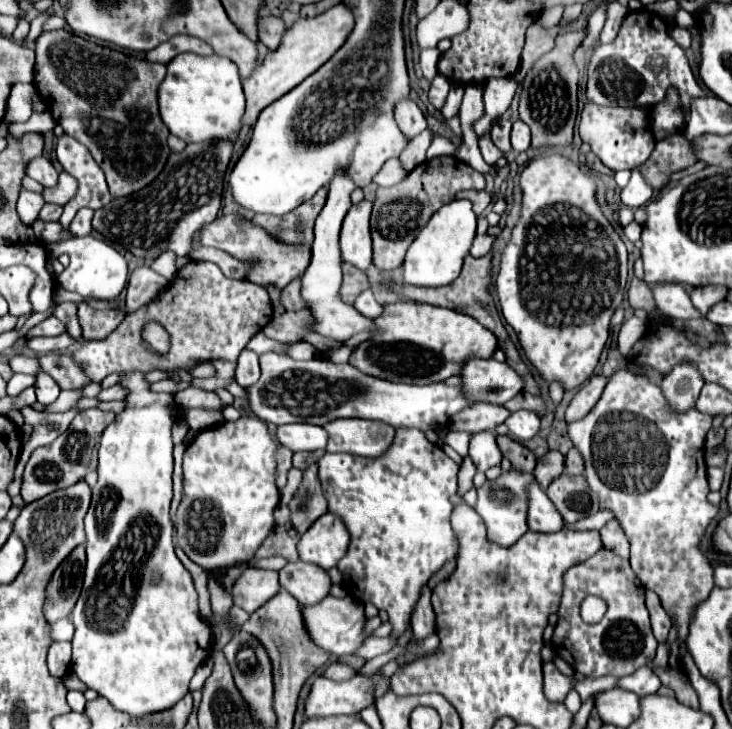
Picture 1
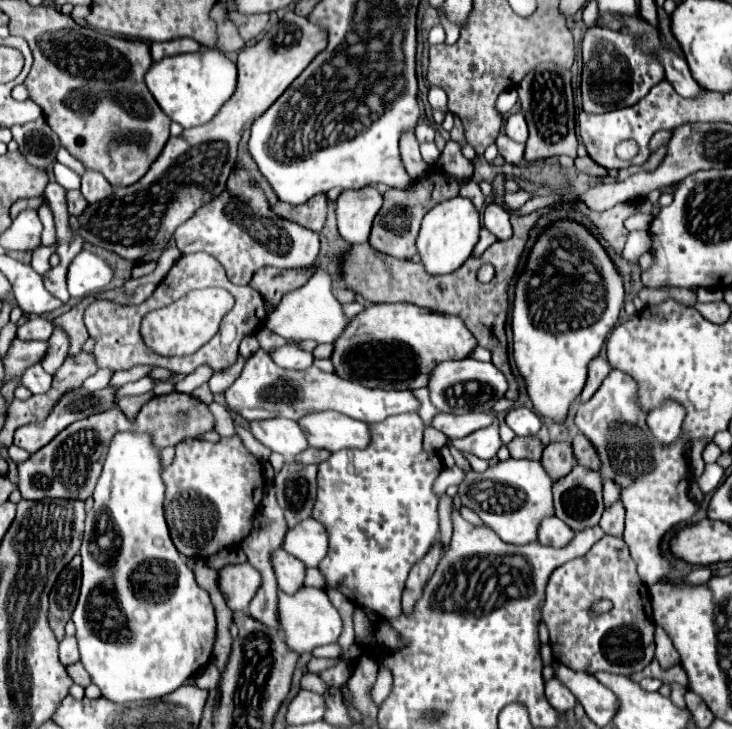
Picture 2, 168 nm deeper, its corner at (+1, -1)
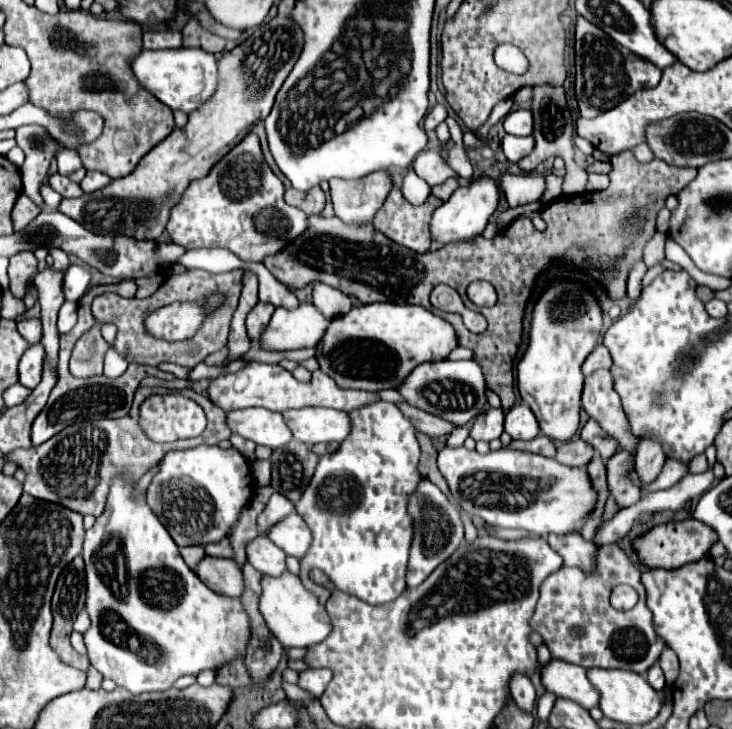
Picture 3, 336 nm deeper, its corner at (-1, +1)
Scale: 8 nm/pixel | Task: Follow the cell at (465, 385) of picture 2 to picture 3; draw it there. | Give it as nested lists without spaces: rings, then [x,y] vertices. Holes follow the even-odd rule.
[[[442,360],[442,362],[424,362],[422,366],[416,366],[414,374],[406,378],[406,386],[398,386],[398,392],[406,404],[430,412],[434,416],[440,416],[456,426],[464,426],[480,412],[484,412],[486,408],[484,388],[486,382],[482,370],[474,360],[458,360],[458,362]]]

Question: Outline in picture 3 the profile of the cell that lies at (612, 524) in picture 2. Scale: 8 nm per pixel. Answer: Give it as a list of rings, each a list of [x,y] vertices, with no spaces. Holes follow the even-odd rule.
[[[620,448],[606,462],[606,466],[608,466],[608,488],[610,488],[610,496],[616,498],[616,502],[620,504],[620,508],[626,508],[626,506],[638,502],[640,500],[640,488],[628,478],[628,474],[634,468],[632,454]]]

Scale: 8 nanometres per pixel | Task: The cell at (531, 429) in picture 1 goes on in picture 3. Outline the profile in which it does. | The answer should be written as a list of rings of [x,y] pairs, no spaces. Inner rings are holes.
[[[518,404],[518,406],[512,406],[506,412],[504,430],[514,440],[532,440],[534,436],[538,436],[540,426],[538,426],[536,416],[532,414],[532,410],[526,404]]]

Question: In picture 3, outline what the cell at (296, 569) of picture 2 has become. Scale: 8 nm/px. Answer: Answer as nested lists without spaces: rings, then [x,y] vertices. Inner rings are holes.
[[[258,536],[252,542],[248,542],[246,556],[248,562],[262,574],[280,576],[286,570],[286,554],[278,546],[274,546],[270,538]]]

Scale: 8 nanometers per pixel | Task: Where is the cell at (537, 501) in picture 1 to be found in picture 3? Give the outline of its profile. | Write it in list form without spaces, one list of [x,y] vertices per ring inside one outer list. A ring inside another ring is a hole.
[[[578,532],[564,534],[564,536],[550,534],[548,544],[562,556],[564,566],[576,566],[582,568],[582,572],[594,572],[598,546],[586,542]]]

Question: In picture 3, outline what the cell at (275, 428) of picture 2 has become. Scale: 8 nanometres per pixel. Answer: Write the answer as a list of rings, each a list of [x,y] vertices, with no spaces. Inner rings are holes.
[[[264,408],[230,410],[226,414],[226,424],[234,434],[240,434],[256,444],[264,444],[272,450],[286,446],[292,438],[282,414]]]

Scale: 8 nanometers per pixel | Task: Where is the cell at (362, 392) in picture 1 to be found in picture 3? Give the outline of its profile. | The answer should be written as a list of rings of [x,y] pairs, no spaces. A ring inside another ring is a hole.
[[[250,362],[246,368],[242,368],[238,372],[228,372],[228,374],[222,374],[222,376],[210,380],[208,398],[216,406],[220,406],[224,412],[230,412],[236,408],[248,408],[248,406],[262,406],[262,408],[268,408],[274,412],[282,412],[288,408],[302,408],[302,406],[324,406],[324,408],[336,408],[342,412],[350,412],[354,408],[360,408],[368,402],[378,400],[374,392],[340,388],[322,370],[316,370],[312,374],[312,382],[304,384],[304,382],[298,382],[280,364],[264,364],[264,362]]]

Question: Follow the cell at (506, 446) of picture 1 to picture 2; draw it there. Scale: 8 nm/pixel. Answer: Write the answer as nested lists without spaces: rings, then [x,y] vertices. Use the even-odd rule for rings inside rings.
[[[518,436],[506,446],[512,458],[528,458],[528,460],[540,460],[544,448],[538,438],[518,438]]]

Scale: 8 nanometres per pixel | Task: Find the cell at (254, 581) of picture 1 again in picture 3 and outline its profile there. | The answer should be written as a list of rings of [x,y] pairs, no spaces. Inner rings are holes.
[[[206,556],[202,562],[198,562],[198,568],[194,568],[194,572],[210,590],[218,594],[240,596],[244,590],[242,570],[234,560]]]

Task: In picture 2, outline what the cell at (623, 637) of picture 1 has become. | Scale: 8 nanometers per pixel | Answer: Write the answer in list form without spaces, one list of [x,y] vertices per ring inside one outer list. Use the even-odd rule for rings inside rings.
[[[604,536],[600,542],[590,548],[590,552],[582,558],[570,560],[556,568],[550,576],[546,588],[546,602],[542,606],[542,620],[550,632],[550,646],[554,652],[554,660],[572,668],[582,670],[588,674],[594,672],[610,672],[610,674],[634,674],[644,670],[654,658],[654,622],[652,622],[652,606],[648,596],[648,586],[644,586],[636,574],[636,564],[630,558],[628,546],[622,538]],[[608,598],[612,600],[612,610],[602,616],[588,616],[588,606],[598,600]]]

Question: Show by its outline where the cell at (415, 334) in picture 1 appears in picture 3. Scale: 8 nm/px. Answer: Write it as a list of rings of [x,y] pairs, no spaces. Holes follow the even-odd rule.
[[[374,302],[330,320],[316,346],[316,360],[338,386],[376,392],[398,388],[418,364],[444,360],[456,346],[454,328],[430,310],[412,304]]]

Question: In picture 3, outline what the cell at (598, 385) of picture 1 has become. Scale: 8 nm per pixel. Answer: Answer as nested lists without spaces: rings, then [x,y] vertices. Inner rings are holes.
[[[598,344],[590,354],[588,358],[584,360],[582,364],[582,374],[584,376],[590,376],[594,370],[600,370],[600,368],[610,368],[612,366],[612,358],[610,358],[610,352],[606,350],[604,344]]]

